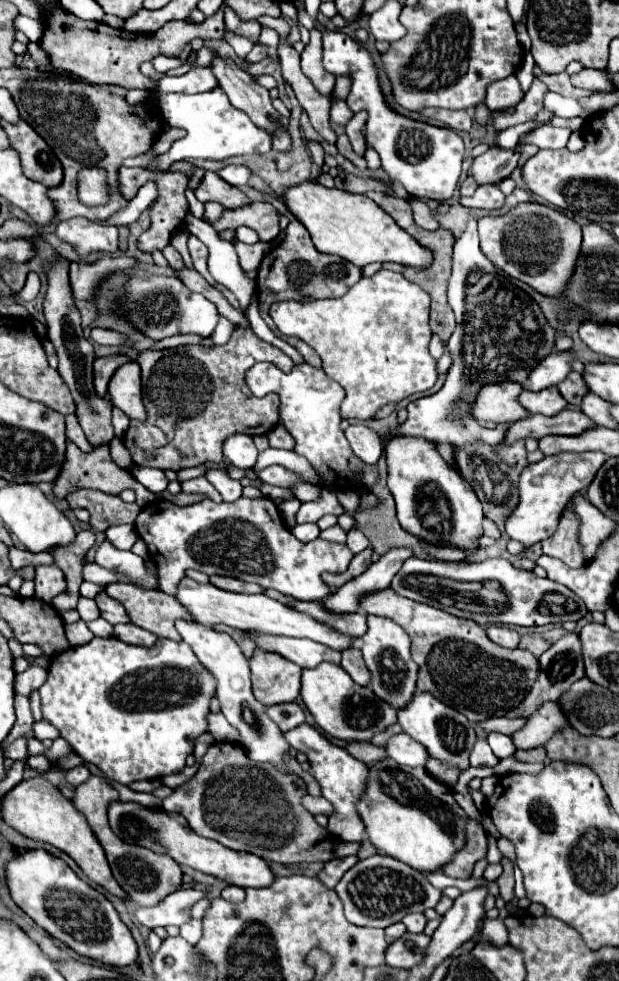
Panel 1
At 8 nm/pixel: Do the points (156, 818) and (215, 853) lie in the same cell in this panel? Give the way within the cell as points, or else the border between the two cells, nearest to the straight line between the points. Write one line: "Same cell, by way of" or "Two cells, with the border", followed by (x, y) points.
Same cell, by way of (188, 848)

